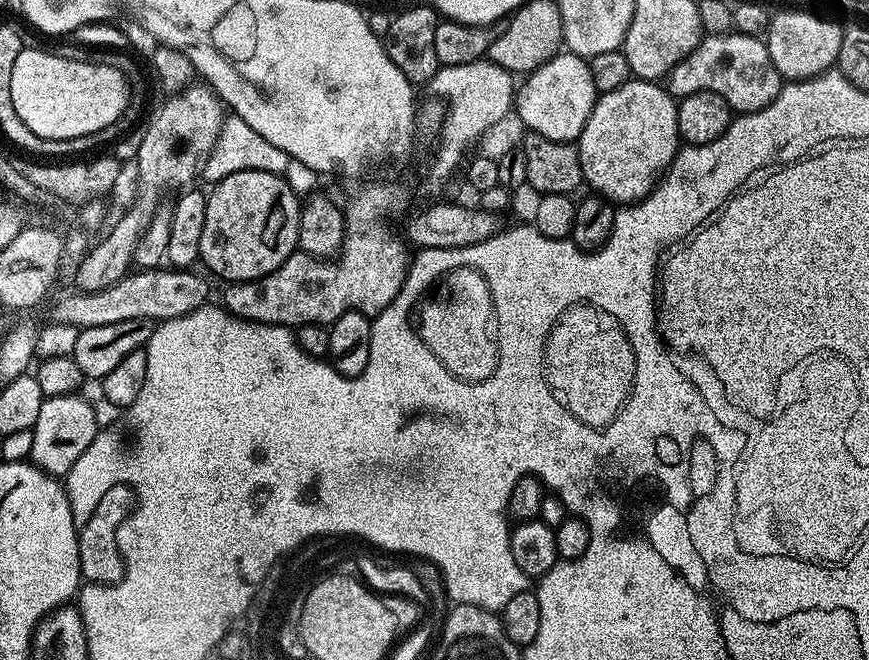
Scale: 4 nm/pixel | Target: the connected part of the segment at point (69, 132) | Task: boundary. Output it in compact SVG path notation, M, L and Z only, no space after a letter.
M26 46L14 61L10 77L10 98L18 118L38 134L38 138L69 140L94 134L110 126L128 108L130 89L128 80L114 66L71 61L55 51L43 52Z

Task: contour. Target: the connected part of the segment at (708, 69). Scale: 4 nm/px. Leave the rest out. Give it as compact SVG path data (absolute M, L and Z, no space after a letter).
M732 30L725 36L705 35L689 56L682 58L666 77L666 88L673 97L689 96L699 92L722 94L733 113L757 112L780 96L782 78L770 62L768 45L759 36L743 36Z

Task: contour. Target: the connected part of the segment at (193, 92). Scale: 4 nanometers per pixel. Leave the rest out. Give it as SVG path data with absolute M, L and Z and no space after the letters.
M193 86L177 96L168 96L165 104L161 106L160 113L148 124L144 137L140 140L140 149L134 152L134 158L138 162L141 171L140 187L145 193L160 192L163 188L183 189L192 180L192 175L197 175L202 161L212 151L212 146L220 133L220 127L224 124L226 115L222 107L222 101L211 88L207 86Z

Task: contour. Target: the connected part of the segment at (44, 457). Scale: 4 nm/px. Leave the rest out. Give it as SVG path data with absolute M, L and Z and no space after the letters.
M79 395L47 397L38 414L38 422L32 429L34 446L30 457L31 463L50 476L67 476L70 466L74 466L74 462L82 458L86 446L90 446L90 442L94 442L96 437L96 412L92 409L90 401L80 399Z

